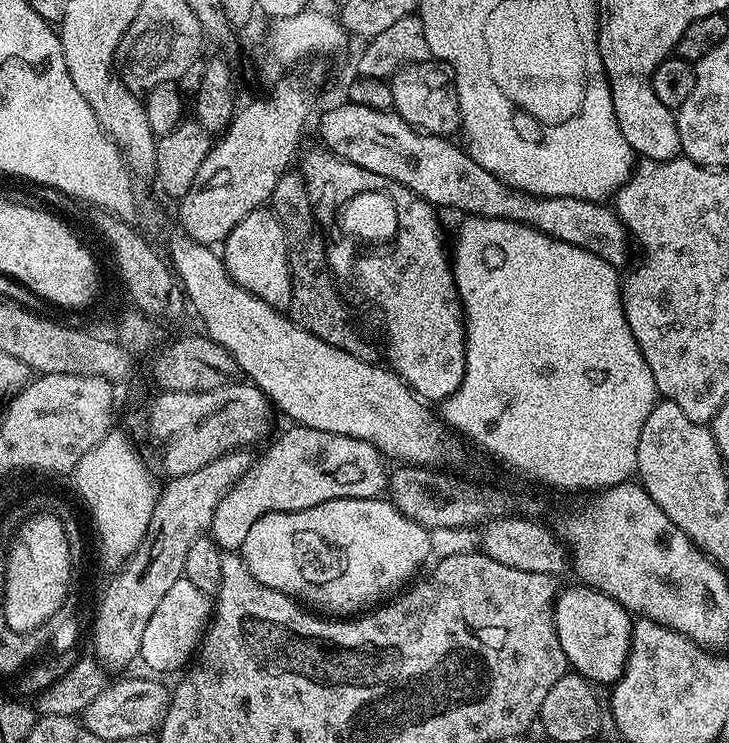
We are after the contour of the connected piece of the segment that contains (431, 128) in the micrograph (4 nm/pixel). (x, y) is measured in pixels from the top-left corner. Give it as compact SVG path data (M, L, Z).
M429 58L419 64L408 64L390 78L392 85L392 108L402 119L427 136L451 137L462 128L460 103L456 93L454 77L443 63Z

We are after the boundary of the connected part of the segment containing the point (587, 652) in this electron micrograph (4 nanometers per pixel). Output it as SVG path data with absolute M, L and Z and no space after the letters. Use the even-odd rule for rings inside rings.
M575 586L559 593L556 598L556 607L552 609L558 642L562 642L562 650L566 654L569 665L579 672L585 680L593 685L611 686L622 678L624 667L628 661L628 651L632 641L633 617L627 608L624 608L614 598L602 594L596 588Z

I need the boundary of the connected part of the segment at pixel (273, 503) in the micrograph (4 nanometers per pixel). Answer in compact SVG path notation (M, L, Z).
M288 426L261 456L257 455L253 459L246 474L242 474L242 478L238 478L238 482L234 482L234 486L230 486L230 490L218 502L218 508L214 510L210 536L221 549L238 550L246 542L250 526L254 526L258 518L271 512L310 510L310 506L318 506L331 500L370 500L379 497L387 489L390 475L389 469L384 469L384 464L386 465L385 457L370 442L346 438L342 434L326 434L326 430Z

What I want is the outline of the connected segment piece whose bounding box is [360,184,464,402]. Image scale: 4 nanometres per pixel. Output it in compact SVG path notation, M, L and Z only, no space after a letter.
M401 184L392 188L392 196L400 208L400 244L388 260L364 260L360 276L388 312L388 336L382 341L388 351L387 367L417 396L442 402L458 390L464 377L464 308L456 293L437 209Z

